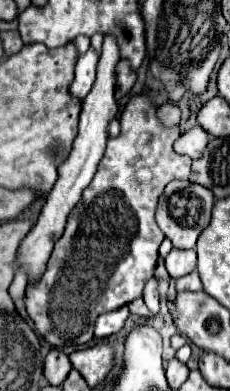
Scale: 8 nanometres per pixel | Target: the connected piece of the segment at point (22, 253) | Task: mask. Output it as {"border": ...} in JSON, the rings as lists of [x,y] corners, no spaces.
{"border":[[[110,32],[104,36],[104,44],[102,44],[102,54],[98,60],[98,70],[96,70],[96,82],[92,86],[92,90],[88,92],[88,96],[82,102],[82,114],[80,114],[80,132],[74,140],[74,146],[68,154],[68,158],[58,166],[58,180],[54,184],[54,188],[50,190],[46,204],[38,216],[38,222],[34,224],[34,228],[28,232],[28,236],[22,240],[20,248],[18,248],[18,264],[22,264],[28,272],[28,282],[40,278],[40,274],[46,268],[48,256],[56,244],[56,240],[64,234],[66,228],[66,220],[68,214],[72,212],[72,208],[82,200],[82,192],[84,188],[92,182],[98,164],[104,156],[106,150],[106,142],[110,138],[108,134],[108,124],[110,120],[116,118],[118,114],[118,104],[114,98],[114,90],[116,90],[116,64],[120,62],[120,48],[116,42],[116,36]]]}

